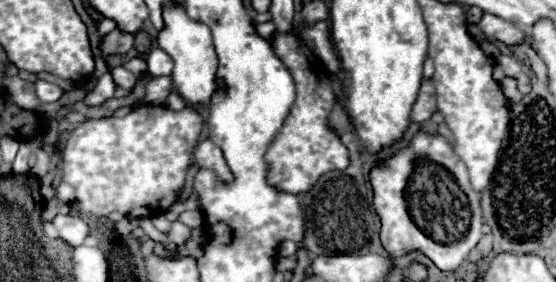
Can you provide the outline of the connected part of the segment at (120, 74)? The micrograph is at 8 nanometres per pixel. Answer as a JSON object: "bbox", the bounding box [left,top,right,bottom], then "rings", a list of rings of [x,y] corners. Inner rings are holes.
{"bbox":[112,67,138,91],"rings":[[[114,67],[112,75],[114,75],[116,85],[120,89],[124,89],[124,91],[132,91],[136,87],[136,83],[138,83],[138,77],[134,73],[130,73],[128,69],[124,69],[124,67]]]}

